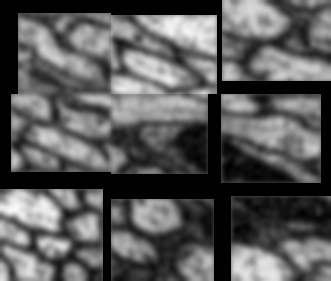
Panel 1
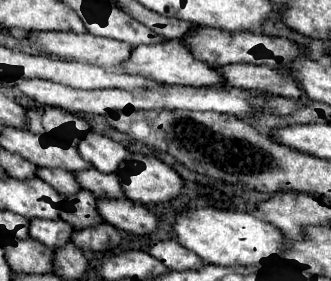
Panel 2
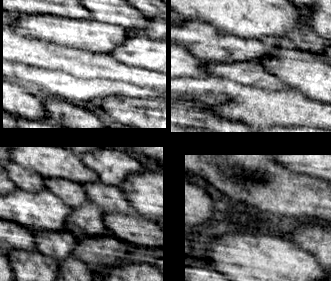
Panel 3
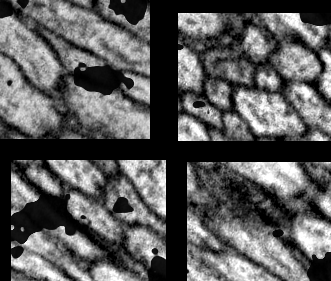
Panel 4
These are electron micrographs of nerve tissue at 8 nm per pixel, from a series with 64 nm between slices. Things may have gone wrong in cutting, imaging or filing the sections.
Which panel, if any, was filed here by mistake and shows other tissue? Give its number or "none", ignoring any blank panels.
none

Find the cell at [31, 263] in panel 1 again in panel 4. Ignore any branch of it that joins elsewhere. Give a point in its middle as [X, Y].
[296, 60]

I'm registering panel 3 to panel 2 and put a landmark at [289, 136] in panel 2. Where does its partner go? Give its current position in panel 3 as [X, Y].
[311, 159]

